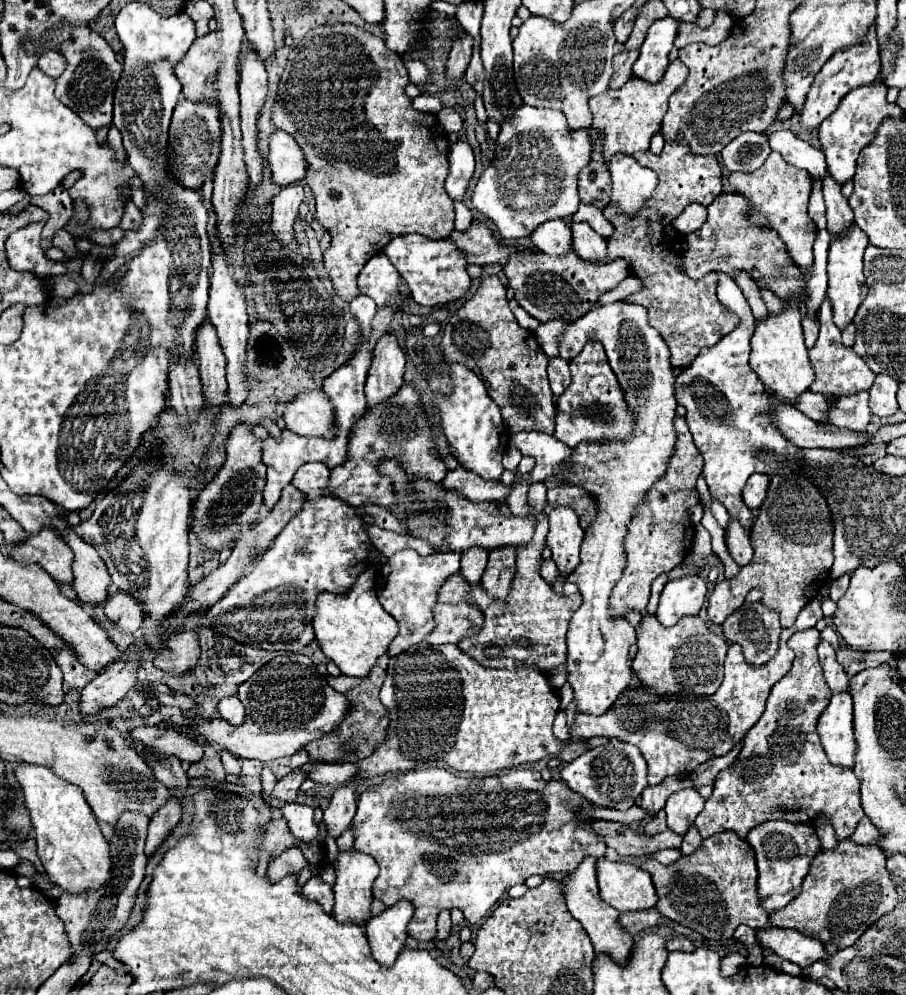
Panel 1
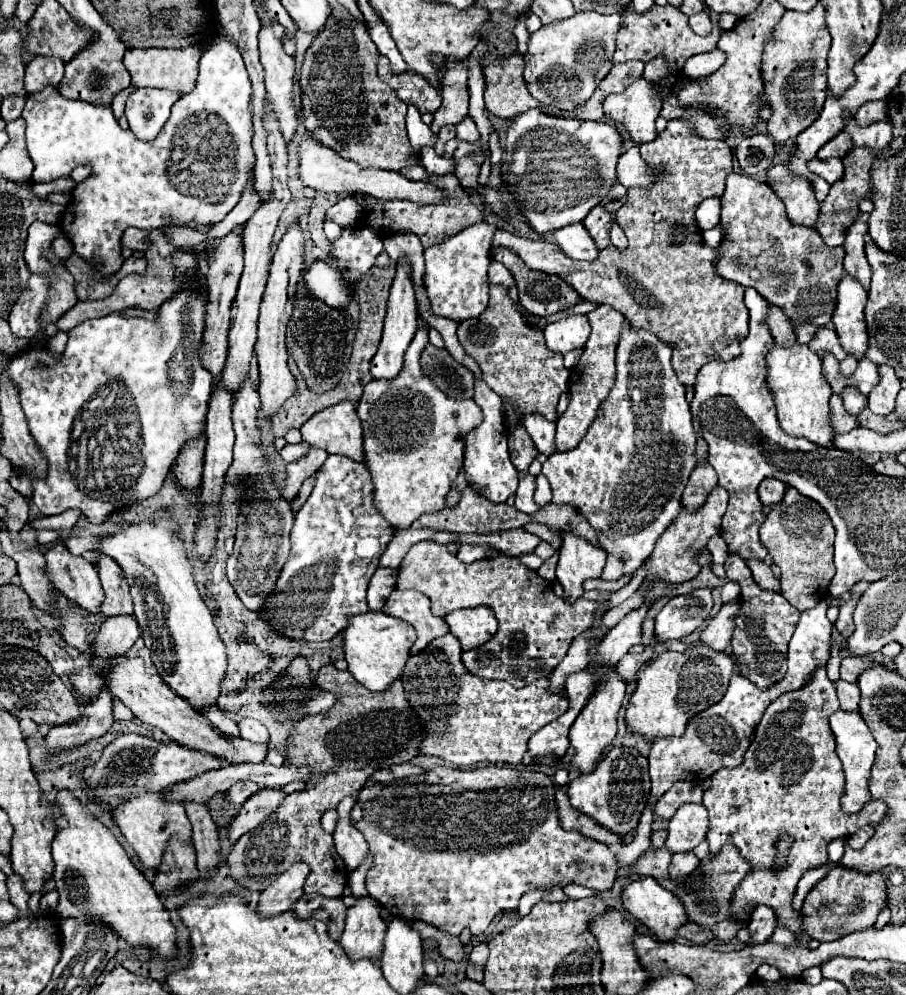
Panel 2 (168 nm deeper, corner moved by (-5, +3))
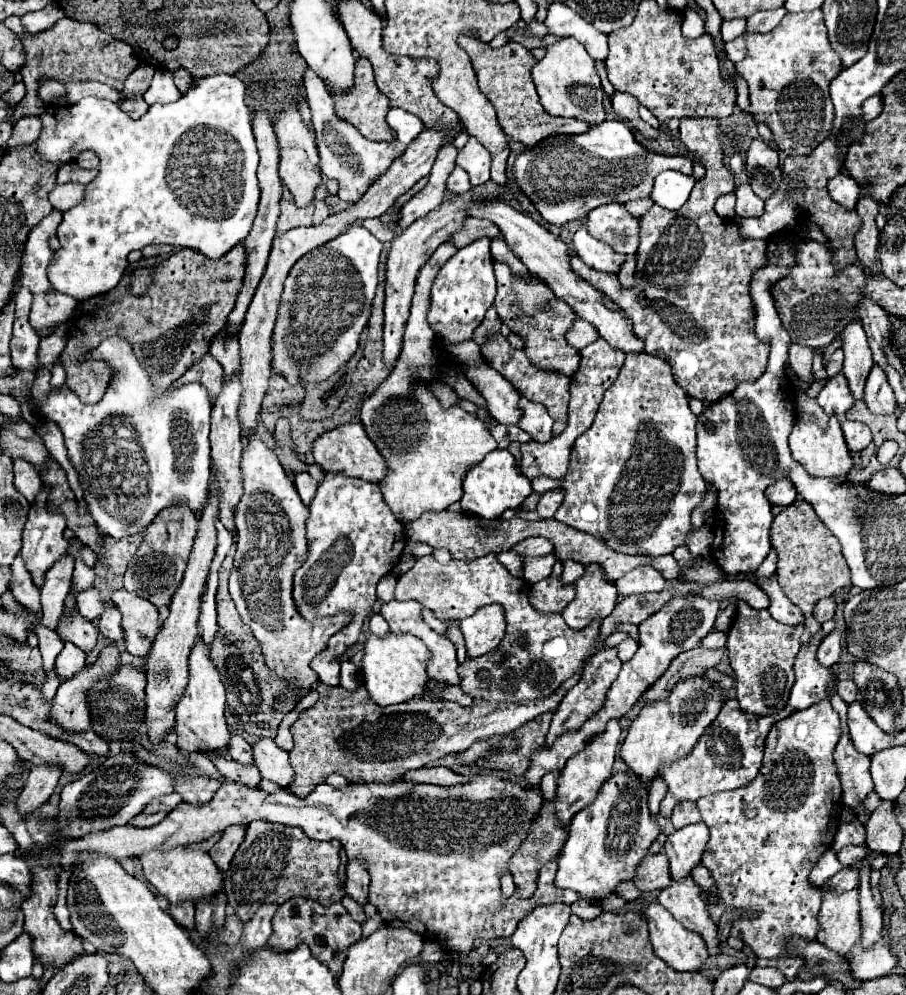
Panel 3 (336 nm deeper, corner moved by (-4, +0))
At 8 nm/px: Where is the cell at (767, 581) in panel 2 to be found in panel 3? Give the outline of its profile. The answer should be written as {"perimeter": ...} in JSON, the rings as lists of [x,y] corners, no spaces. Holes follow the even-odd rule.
{"perimeter":[[[758,578],[756,580],[758,586],[770,596],[770,614],[774,620],[782,622],[782,624],[790,624],[790,626],[798,626],[804,622],[804,614],[802,610],[798,610],[782,592],[782,588],[778,586],[776,580],[772,578]]]}

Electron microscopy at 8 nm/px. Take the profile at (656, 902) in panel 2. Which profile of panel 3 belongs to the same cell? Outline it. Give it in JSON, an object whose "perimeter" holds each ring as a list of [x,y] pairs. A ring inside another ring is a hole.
{"perimeter":[[[652,902],[644,910],[650,928],[650,940],[658,958],[662,958],[676,972],[702,972],[708,960],[708,950],[704,940],[686,930],[674,916]]]}

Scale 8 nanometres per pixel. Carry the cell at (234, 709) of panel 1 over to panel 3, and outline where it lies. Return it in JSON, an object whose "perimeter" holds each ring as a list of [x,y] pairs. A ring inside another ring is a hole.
{"perimeter":[[[262,738],[258,744],[254,744],[254,764],[258,766],[264,780],[278,784],[282,790],[288,790],[294,780],[288,752],[280,750],[270,738]]]}

